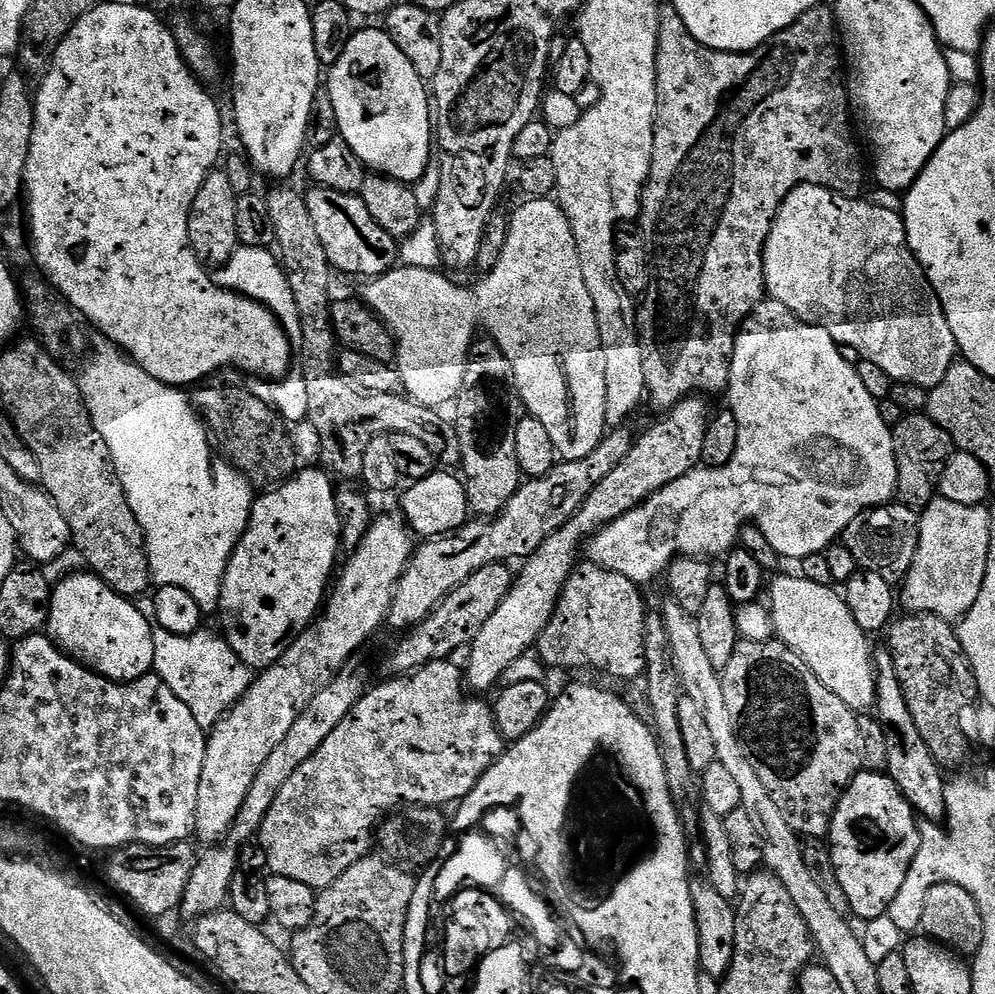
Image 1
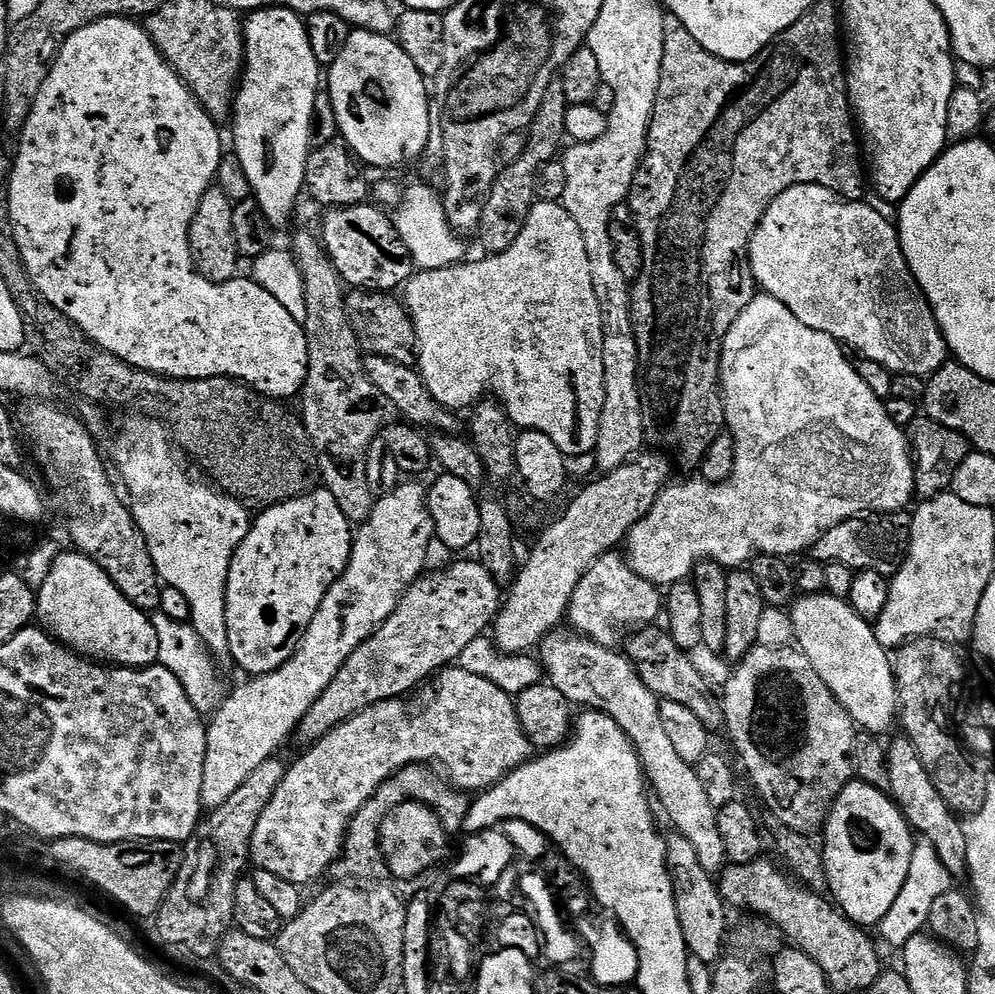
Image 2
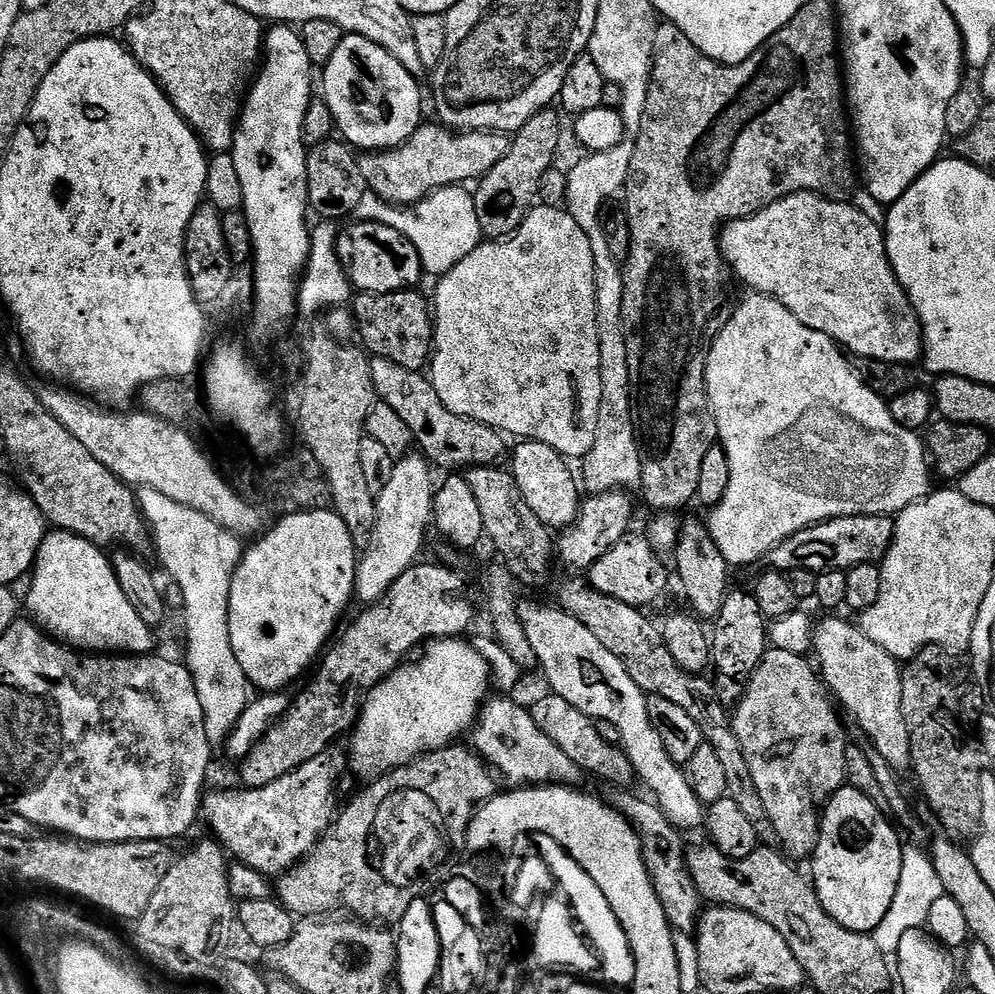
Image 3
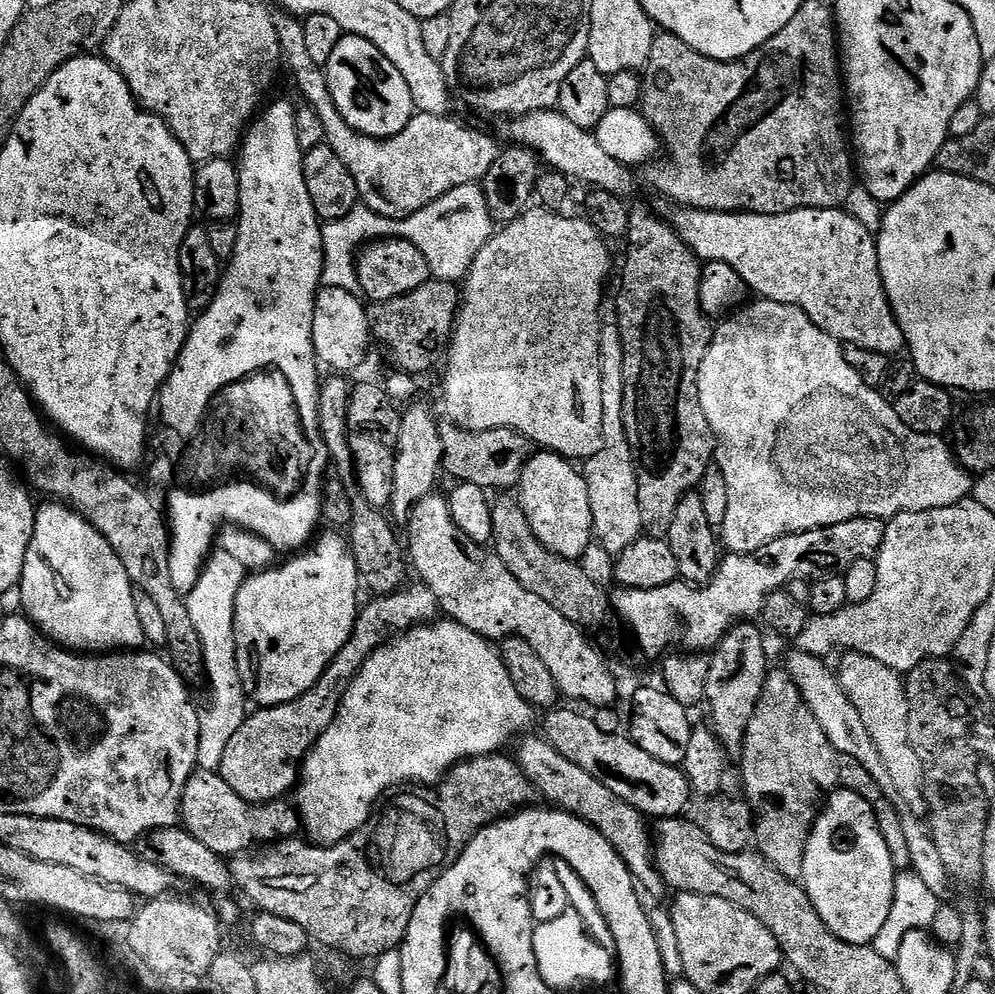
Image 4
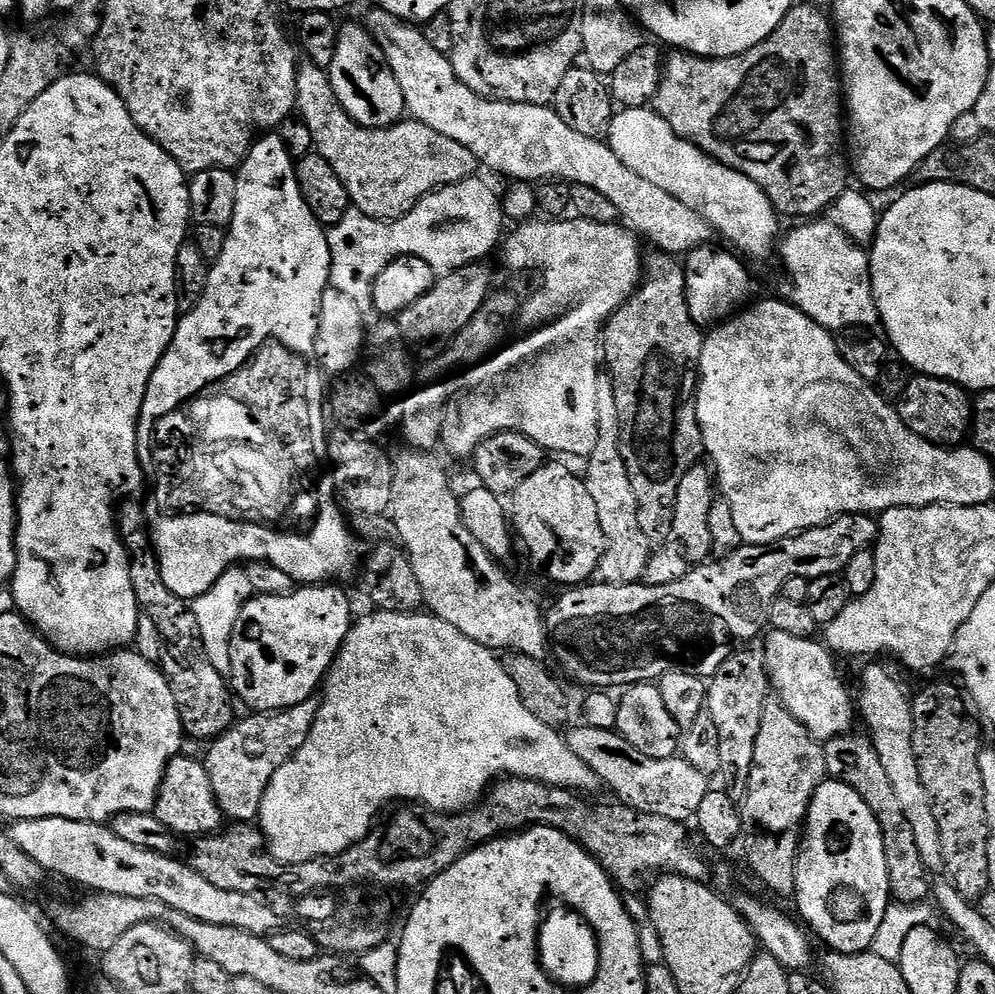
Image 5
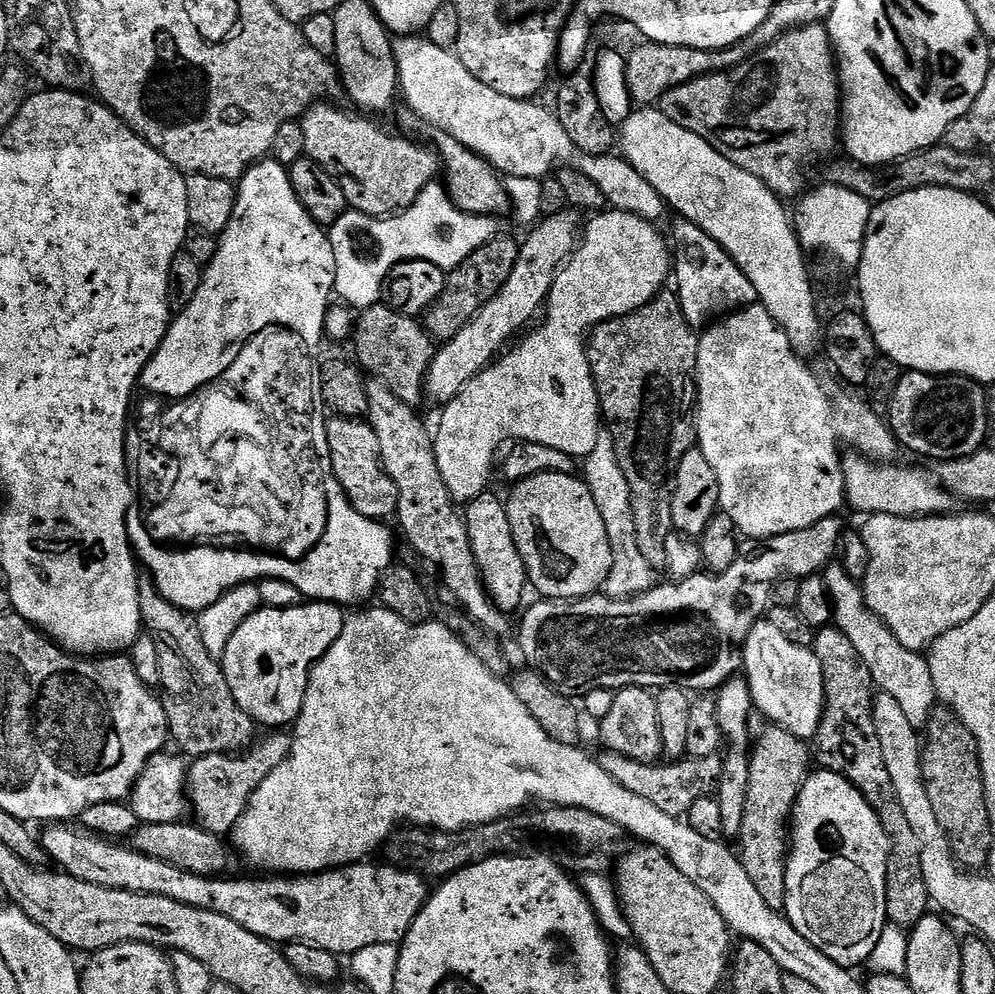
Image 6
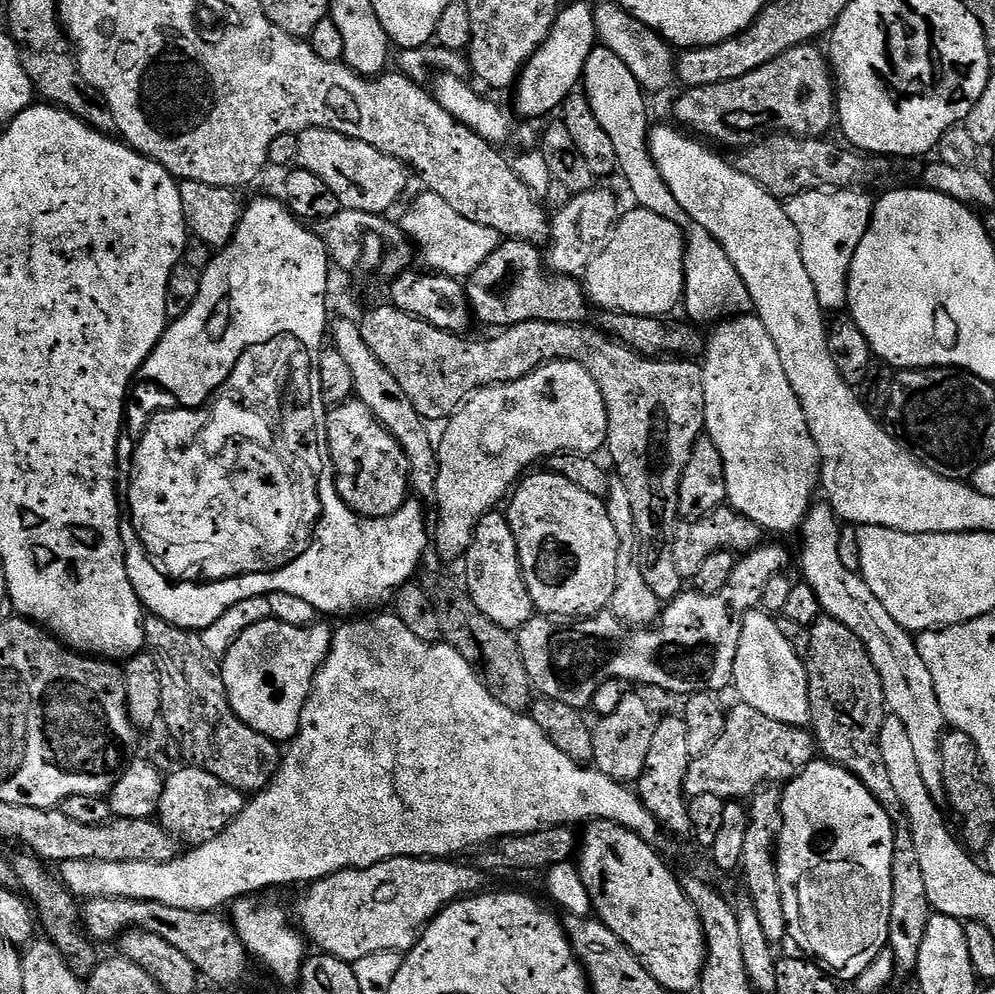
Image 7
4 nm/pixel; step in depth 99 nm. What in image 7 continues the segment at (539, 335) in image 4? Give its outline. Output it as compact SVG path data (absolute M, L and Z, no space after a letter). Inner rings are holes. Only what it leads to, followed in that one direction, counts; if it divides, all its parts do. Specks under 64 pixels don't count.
M639 206L633 209L633 212L625 211L619 217L604 249L584 269L584 291L587 299L595 307L597 304L600 310L651 314L664 318L675 304L677 307L681 303L684 294L684 234L677 224L658 214L650 214L650 210ZM552 360L529 376L509 384L480 389L443 428L444 437L438 440L440 473L436 479L434 507L440 525L434 528L434 552L436 548L442 559L456 561L471 546L472 535L479 520L487 512L493 511L500 499L503 501L509 495L510 489L533 467L531 464L535 460L543 461L558 452L596 454L599 448L601 451L605 447L608 439L608 419L602 394L584 367L569 360Z

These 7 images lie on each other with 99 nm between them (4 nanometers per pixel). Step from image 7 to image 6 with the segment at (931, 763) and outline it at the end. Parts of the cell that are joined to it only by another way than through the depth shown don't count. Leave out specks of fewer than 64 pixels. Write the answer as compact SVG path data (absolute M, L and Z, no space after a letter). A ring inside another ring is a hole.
M829 563L822 575L832 599L835 627L853 643L854 650L858 651L859 657L870 670L873 683L897 699L898 706L905 711L912 726L917 730L923 729L938 702L927 659L921 653L903 646L897 636L872 613L864 597L863 587L853 576L846 574L843 563Z

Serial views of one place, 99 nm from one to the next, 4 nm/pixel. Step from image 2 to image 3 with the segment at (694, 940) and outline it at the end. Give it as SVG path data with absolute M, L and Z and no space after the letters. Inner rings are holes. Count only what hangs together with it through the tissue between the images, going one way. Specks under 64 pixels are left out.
M620 796L614 800L614 804L640 833L640 842L644 845L644 861L658 894L658 902L662 902L662 910L666 910L669 924L677 933L695 933L702 915L702 897L688 869L686 843L680 837L683 836L681 829L672 825L659 804L648 800L639 800L636 796Z

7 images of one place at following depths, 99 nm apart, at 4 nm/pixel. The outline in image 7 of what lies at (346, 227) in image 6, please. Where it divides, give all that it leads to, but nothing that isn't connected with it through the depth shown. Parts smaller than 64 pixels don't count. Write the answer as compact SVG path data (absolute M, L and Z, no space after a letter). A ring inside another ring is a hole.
M427 190L421 191L421 196L412 204L412 209L404 216L402 231L409 241L424 255L429 269L453 278L467 278L472 275L502 242L490 226L478 226L478 222L470 222L470 218L462 218L454 206L442 202L438 194Z

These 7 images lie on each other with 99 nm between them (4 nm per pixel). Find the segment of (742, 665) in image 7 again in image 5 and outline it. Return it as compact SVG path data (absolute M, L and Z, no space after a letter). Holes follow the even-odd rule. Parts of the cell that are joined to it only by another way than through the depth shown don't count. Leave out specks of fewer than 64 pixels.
M769 631L763 640L762 657L768 673L768 682L771 691L780 695L777 696L779 703L784 704L786 710L790 710L790 714L794 714L794 718L798 718L798 722L802 722L802 726L806 726L806 730L815 740L827 742L835 736L845 735L851 729L848 727L852 724L852 716L854 720L854 700L853 697L852 700L848 697L848 688L840 681L840 672L836 669L835 662L832 661L833 653L815 639L794 638L794 634Z

